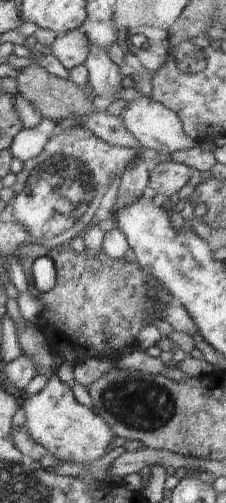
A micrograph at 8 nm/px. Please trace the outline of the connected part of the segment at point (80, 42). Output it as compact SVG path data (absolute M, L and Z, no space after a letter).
M81 28L74 29L66 34L58 35L51 44L51 51L65 69L73 69L86 62L90 54L90 41Z

